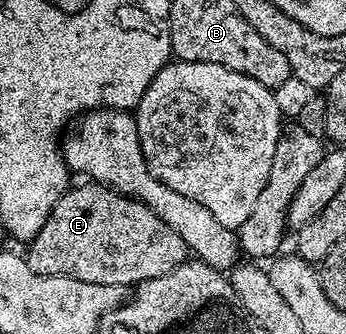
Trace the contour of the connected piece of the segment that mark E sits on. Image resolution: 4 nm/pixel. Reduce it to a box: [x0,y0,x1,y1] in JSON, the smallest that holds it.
[25,181,189,288]

